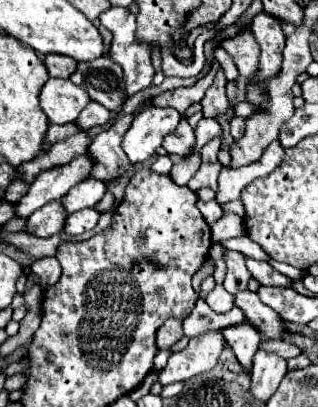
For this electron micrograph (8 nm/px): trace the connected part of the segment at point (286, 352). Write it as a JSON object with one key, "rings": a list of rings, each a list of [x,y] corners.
{"rings":[[[262,341],[258,349],[276,353],[276,355],[282,357],[282,359],[290,359],[290,357],[296,357],[296,355],[302,353],[300,347],[296,347],[294,343],[288,343],[288,341]]]}

